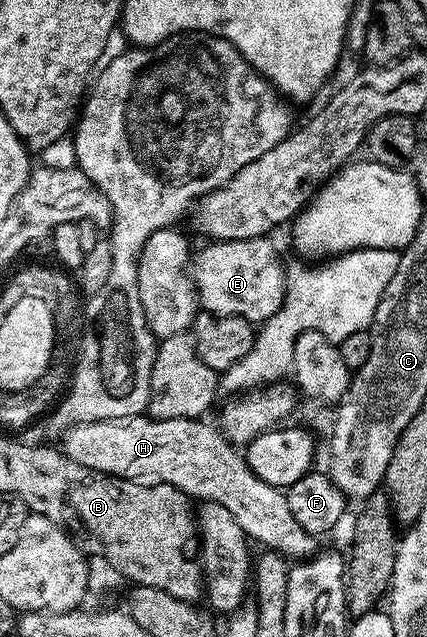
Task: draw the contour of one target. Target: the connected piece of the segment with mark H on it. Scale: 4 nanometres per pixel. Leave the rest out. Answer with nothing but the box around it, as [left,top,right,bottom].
[61,416,317,560]

